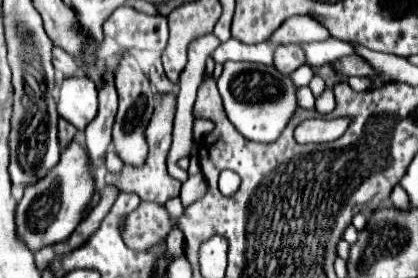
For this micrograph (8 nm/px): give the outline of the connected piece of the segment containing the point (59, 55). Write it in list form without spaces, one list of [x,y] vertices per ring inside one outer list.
[[[54,46],[54,50],[52,50],[52,62],[54,62],[54,68],[60,70],[60,72],[64,72],[66,76],[74,76],[78,72],[76,60],[68,52],[64,52],[62,48],[58,48],[58,46]]]

